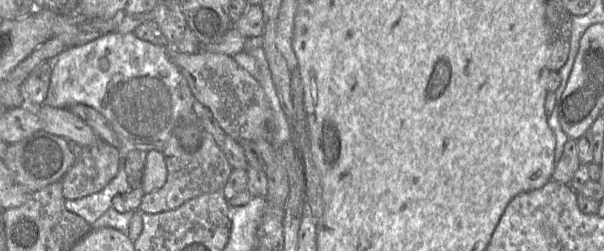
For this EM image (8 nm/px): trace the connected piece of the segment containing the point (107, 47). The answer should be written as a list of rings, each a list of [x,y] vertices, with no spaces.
[[[115,30],[84,45],[66,48],[54,59],[44,104],[58,108],[67,108],[75,104],[90,106],[104,116],[117,138],[115,147],[119,152],[119,167],[116,176],[101,191],[80,199],[66,199],[64,204],[68,211],[84,218],[92,229],[113,228],[127,233],[136,211],[119,213],[111,205],[114,196],[131,190],[124,170],[127,153],[133,150],[162,152],[177,121],[193,112],[195,98],[185,77],[170,60],[169,49],[171,48],[141,40],[133,32],[121,34]]]

